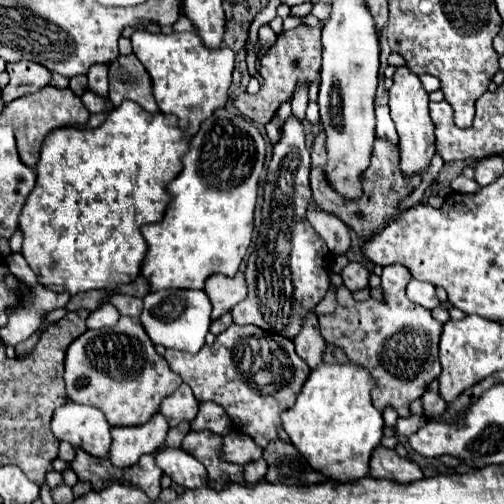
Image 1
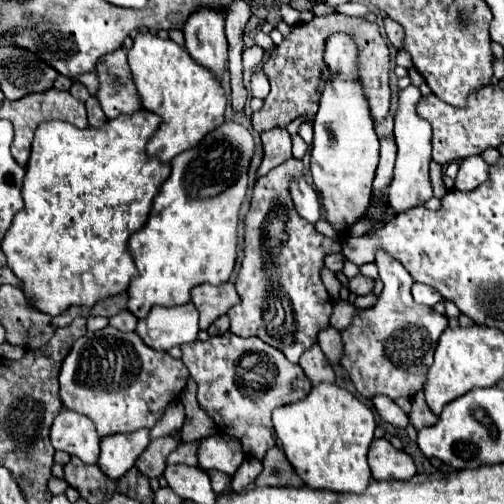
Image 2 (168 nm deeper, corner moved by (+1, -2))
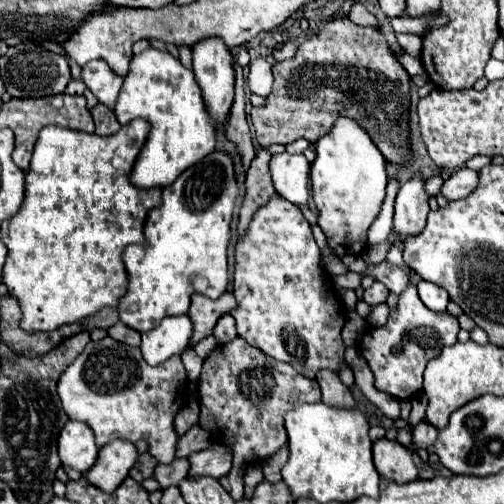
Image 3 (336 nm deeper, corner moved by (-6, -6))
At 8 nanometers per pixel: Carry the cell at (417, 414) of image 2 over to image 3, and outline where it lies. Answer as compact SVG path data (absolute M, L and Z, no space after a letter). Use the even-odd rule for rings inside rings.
M419 422L415 428L413 428L413 444L417 448L429 448L437 438L437 430L427 424L427 422Z

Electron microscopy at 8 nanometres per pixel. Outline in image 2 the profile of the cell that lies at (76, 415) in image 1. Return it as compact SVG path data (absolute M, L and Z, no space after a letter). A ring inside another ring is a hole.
M62 408L50 428L50 440L56 450L78 456L84 464L96 464L100 454L100 436L94 422L74 410Z

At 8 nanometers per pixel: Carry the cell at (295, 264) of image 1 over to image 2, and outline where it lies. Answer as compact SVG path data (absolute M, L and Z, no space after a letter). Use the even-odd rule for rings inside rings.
M290 158L256 180L250 212L244 218L244 262L236 278L236 290L242 302L228 312L230 330L234 334L246 338L258 336L266 344L282 350L294 364L302 352L316 342L318 330L328 326L332 302L322 284L320 272L324 256L330 250L340 250L336 240L326 238L310 222L298 216L290 196L290 182L302 174L302 160Z

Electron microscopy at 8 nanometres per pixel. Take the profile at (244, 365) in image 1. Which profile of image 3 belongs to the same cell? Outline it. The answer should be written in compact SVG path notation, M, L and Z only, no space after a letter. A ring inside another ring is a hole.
M239 336L229 344L219 344L213 350L213 354L203 362L203 372L199 378L197 392L199 392L199 404L201 404L199 426L203 426L203 430L207 430L215 442L227 446L233 452L232 468L219 480L223 482L223 488L233 496L233 500L244 498L244 474L250 462L261 462L273 456L283 444L287 444L287 432L285 432L285 420L283 420L285 414L295 406L301 406L307 402L321 402L321 390L315 380L303 378L285 362L277 362L271 356L255 350Z

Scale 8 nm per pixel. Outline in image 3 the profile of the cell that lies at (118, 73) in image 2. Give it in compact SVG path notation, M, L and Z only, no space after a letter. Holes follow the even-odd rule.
M91 60L87 66L81 68L81 80L87 84L87 88L97 96L97 100L109 108L113 108L119 90L123 86L123 78L111 72L107 62L103 60Z

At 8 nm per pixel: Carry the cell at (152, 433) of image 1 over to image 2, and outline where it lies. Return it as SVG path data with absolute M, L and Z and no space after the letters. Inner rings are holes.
M146 428L130 434L104 436L100 442L102 450L100 450L98 466L108 478L116 480L134 466L134 462L148 448L148 444L150 444L150 430Z

